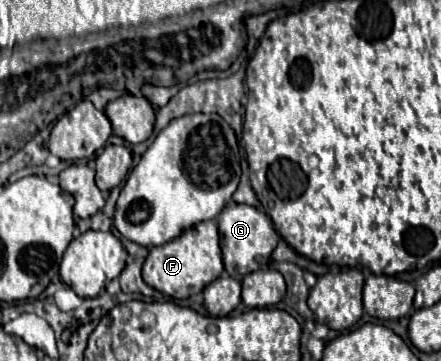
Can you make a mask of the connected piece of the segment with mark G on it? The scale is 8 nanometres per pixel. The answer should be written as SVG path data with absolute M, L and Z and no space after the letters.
M230 202L218 216L218 230L220 230L220 248L224 258L224 270L234 278L242 280L246 274L260 270L270 262L272 250L278 244L278 234L274 232L272 220L254 206Z

